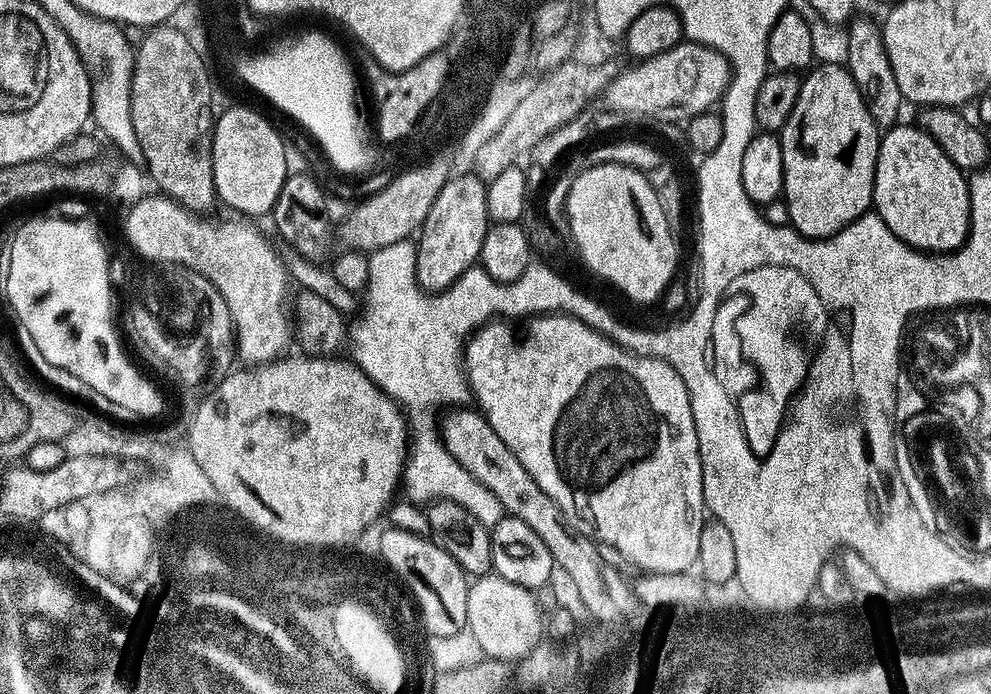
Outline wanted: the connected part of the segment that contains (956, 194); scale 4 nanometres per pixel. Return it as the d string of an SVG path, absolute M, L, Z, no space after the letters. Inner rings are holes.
M897 123L881 135L878 146L878 162L874 174L872 208L877 216L890 226L892 234L919 252L943 254L964 247L968 237L968 221L972 219L972 199L968 193L969 177L954 163L915 123Z

